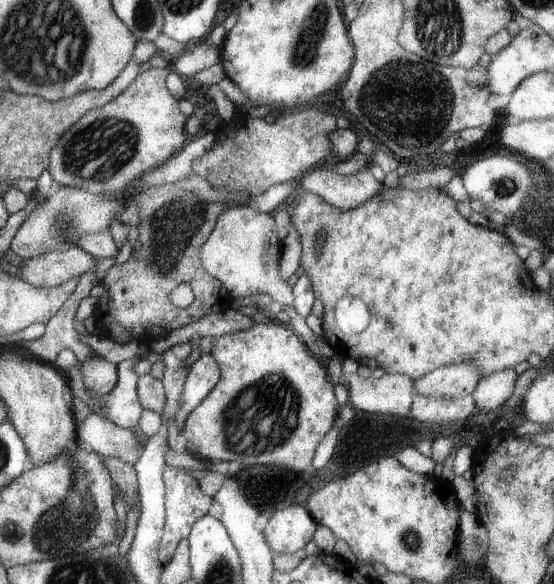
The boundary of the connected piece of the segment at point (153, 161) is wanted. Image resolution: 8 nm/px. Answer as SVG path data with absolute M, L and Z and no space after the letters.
M167 66L165 68L149 68L147 72L139 74L133 80L133 84L129 88L125 88L115 100L111 100L111 104L105 104L103 108L87 112L77 124L73 124L49 154L47 172L51 172L53 180L59 186L81 188L81 190L87 190L97 196L99 194L107 194L107 196L119 194L127 186L137 182L143 174L159 168L171 156L179 154L187 146L189 138L185 134L185 116L179 112L177 100L167 92L165 82L163 82L167 72L169 72Z

